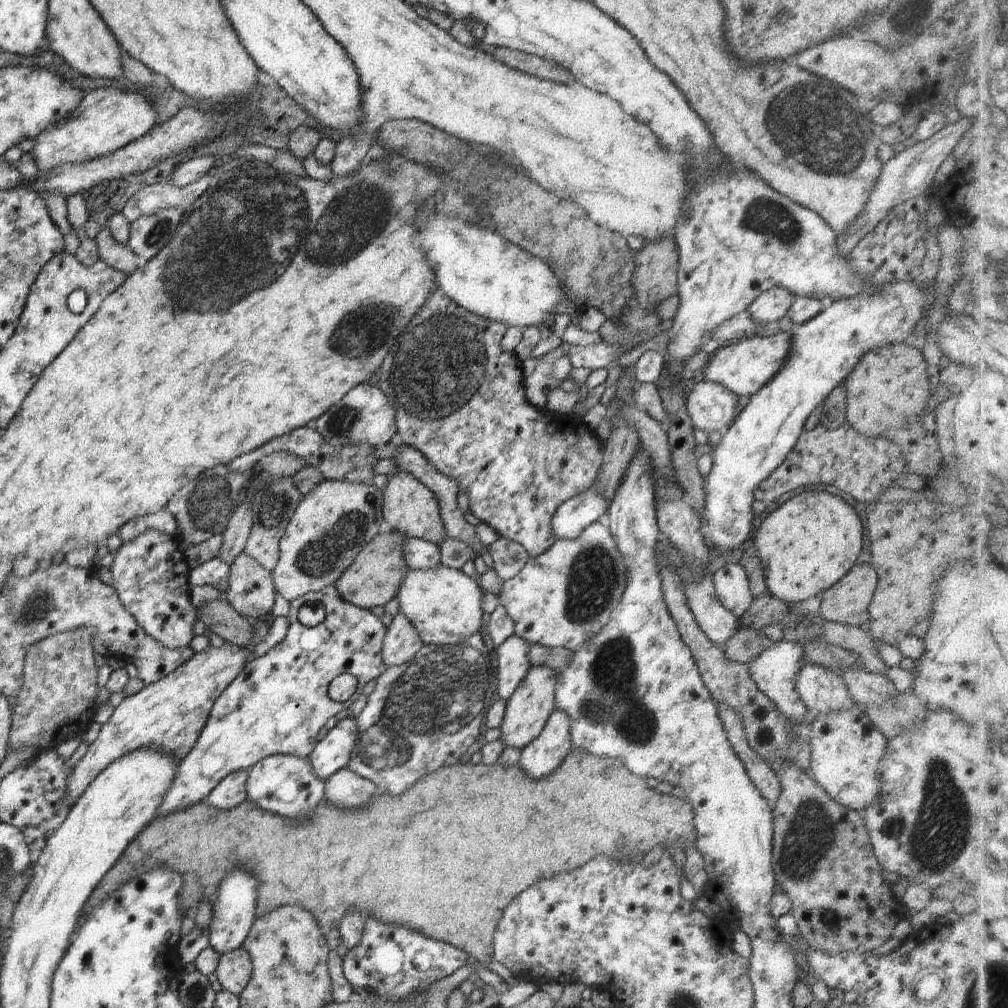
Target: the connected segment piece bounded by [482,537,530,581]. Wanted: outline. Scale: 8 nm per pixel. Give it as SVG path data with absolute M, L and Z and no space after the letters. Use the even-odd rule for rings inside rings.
M500 537L496 542L484 547L485 552L490 552L493 560L493 569L503 580L516 576L529 559L526 549L517 542Z

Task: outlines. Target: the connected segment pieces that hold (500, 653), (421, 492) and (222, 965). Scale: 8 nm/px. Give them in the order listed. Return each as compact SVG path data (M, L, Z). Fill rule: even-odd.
M514 634L494 651L498 670L498 685L495 690L498 698L507 701L530 670L529 644Z
M397 464L395 466L398 470L394 474L386 475L387 483L381 490L383 494L381 513L384 528L400 531L408 537L420 537L435 542L439 546L439 542L443 541L446 536L446 531L441 519L437 498L413 474L400 469Z
M239 949L220 955L215 973L224 991L236 996L246 988L253 971L253 964L248 951Z

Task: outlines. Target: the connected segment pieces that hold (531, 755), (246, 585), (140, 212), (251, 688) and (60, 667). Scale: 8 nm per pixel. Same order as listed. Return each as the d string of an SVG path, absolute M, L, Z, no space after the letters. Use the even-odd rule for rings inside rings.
M555 708L544 730L521 750L519 763L530 778L541 779L553 773L573 747L571 718Z
M244 552L228 566L227 590L223 592L223 597L232 605L232 608L252 622L271 612L276 592L271 572Z
M204 175L182 188L170 184L146 185L127 200L121 213L131 223L140 216L154 214L160 209L181 208L188 211L196 198L212 184L210 180L209 176Z
M334 585L293 600L289 604L286 617L289 620L289 629L282 642L274 645L262 656L250 657L244 670L216 699L207 718L206 726L201 730L200 738L196 741L194 748L180 760L172 786L164 795L156 817L204 801L227 774L237 770L247 770L267 756L285 754L308 757L316 746L318 732L324 728L328 718L336 716L342 710L349 710L358 696L362 694L364 686L376 680L387 669L388 666L382 658L383 640L387 628L380 617L370 610L347 603ZM309 600L321 602L325 608L324 621L312 628L302 625L297 617L298 608ZM344 672L356 676L358 684L353 696L339 703L328 697L328 685L333 678Z
M84 627L55 634L30 645L26 649L23 685L17 696L18 702L11 709L12 722L8 751L18 747L36 747L37 750L41 748L44 750L54 749L70 736L87 732L90 724L94 722L96 708L99 705L95 700L100 690L97 685L99 668L96 666L94 654L92 635Z

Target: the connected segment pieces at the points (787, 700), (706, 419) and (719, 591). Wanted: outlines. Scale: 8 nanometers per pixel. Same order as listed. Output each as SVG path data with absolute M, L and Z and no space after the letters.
M776 641L748 662L748 672L752 682L761 690L787 717L800 722L808 715L807 708L796 690L799 670L806 664L805 650L800 643Z
M700 381L686 394L686 408L695 429L724 432L736 420L738 396L725 386Z
M728 563L713 574L718 602L737 618L752 606L753 596L746 571L739 563Z

